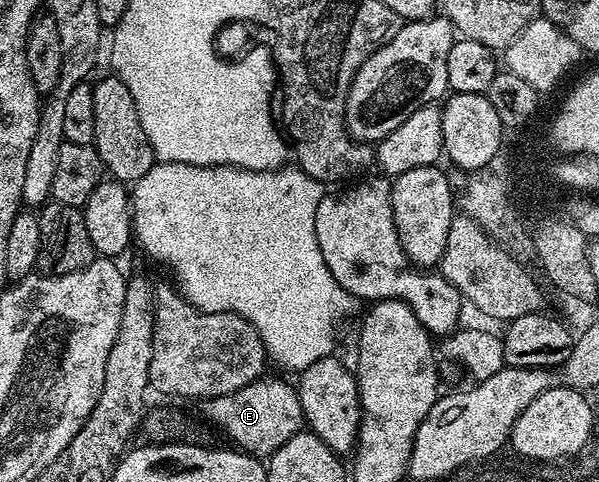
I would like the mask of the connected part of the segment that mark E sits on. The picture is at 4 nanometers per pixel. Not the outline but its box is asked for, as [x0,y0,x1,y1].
[201,375,304,459]

